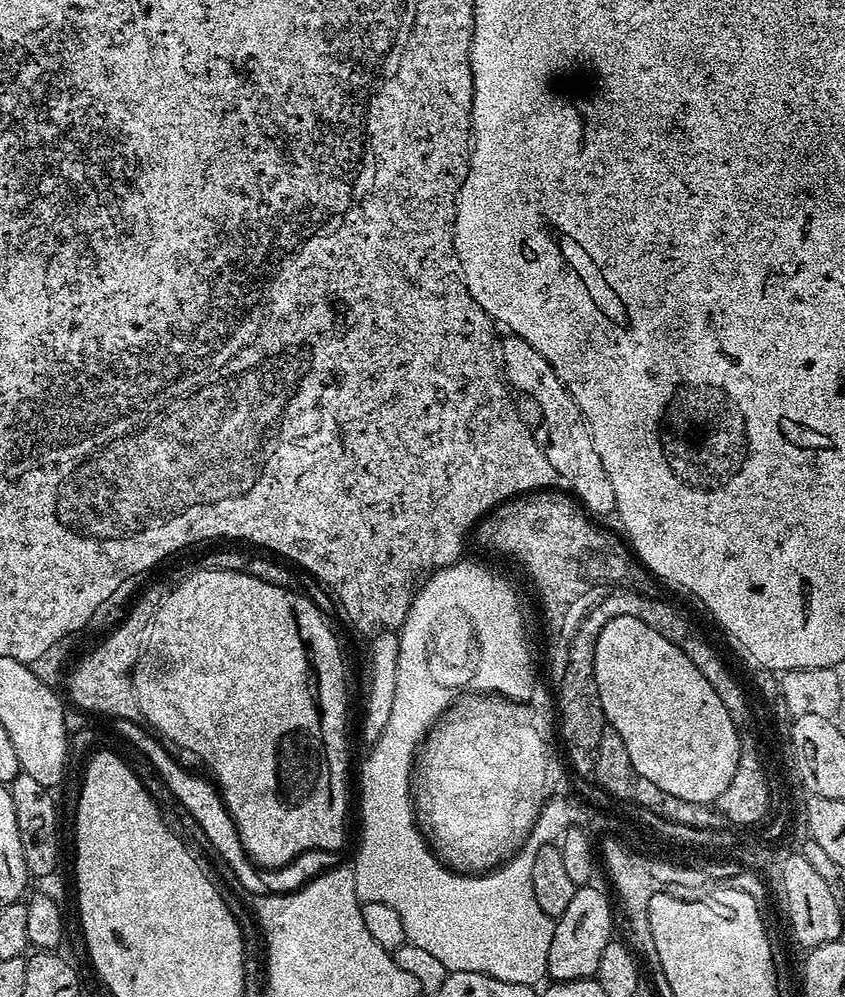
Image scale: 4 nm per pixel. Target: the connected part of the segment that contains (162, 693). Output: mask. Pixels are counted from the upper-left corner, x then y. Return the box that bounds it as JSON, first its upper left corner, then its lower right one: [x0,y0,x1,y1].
[132,566,348,869]

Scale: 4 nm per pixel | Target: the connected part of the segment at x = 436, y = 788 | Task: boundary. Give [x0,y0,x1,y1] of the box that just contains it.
[412,694,569,874]

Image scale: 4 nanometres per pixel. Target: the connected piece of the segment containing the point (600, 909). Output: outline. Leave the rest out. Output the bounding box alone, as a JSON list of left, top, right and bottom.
[547,886,614,981]

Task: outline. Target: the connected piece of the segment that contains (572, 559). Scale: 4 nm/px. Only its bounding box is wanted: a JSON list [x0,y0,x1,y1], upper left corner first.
[474,490,653,593]

